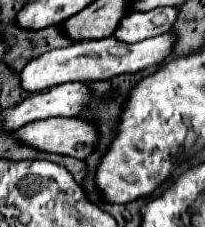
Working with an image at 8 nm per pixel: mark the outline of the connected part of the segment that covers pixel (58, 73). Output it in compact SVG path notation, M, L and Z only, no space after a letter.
M167 32L155 38L147 38L135 44L127 44L117 40L115 36L109 38L101 38L101 40L83 40L83 42L75 42L67 48L59 48L59 50L51 50L35 60L31 60L31 64L27 64L23 68L21 74L21 86L25 90L31 92L41 92L45 88L57 86L57 84L65 84L65 82L97 82L97 80L109 80L117 74L135 74L139 70L151 68L151 66L159 66L171 52L173 46L177 44L177 34L175 32Z

